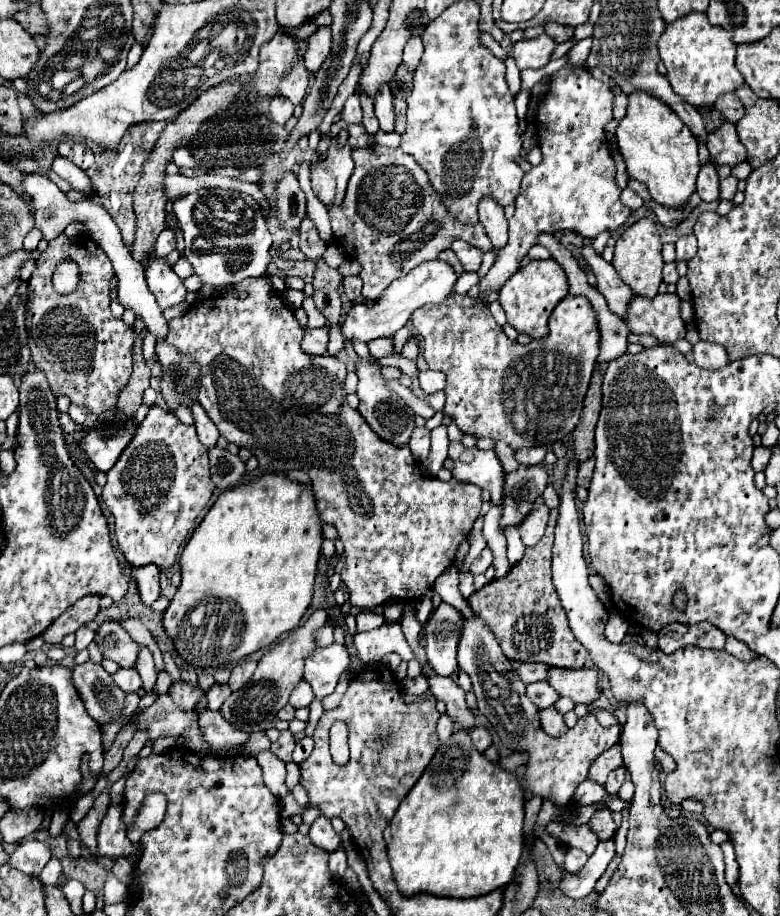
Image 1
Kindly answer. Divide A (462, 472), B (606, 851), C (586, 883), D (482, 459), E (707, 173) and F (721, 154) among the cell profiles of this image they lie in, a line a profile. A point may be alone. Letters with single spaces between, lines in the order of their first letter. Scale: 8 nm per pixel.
A D
B C
E
F

